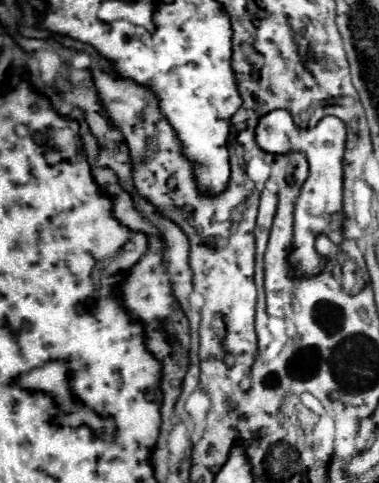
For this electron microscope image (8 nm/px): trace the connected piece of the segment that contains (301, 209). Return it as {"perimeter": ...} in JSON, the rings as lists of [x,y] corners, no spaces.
{"perimeter":[[[274,109],[260,117],[256,125],[256,143],[266,153],[276,155],[302,153],[308,159],[310,175],[306,185],[300,191],[300,197],[296,201],[294,211],[294,237],[288,249],[288,265],[290,265],[290,277],[292,279],[304,279],[318,275],[326,261],[320,261],[322,257],[314,249],[314,239],[318,233],[326,233],[336,245],[344,241],[342,235],[342,157],[346,149],[346,125],[336,117],[324,117],[316,127],[304,129],[298,127],[292,121],[292,115],[286,109]]]}

